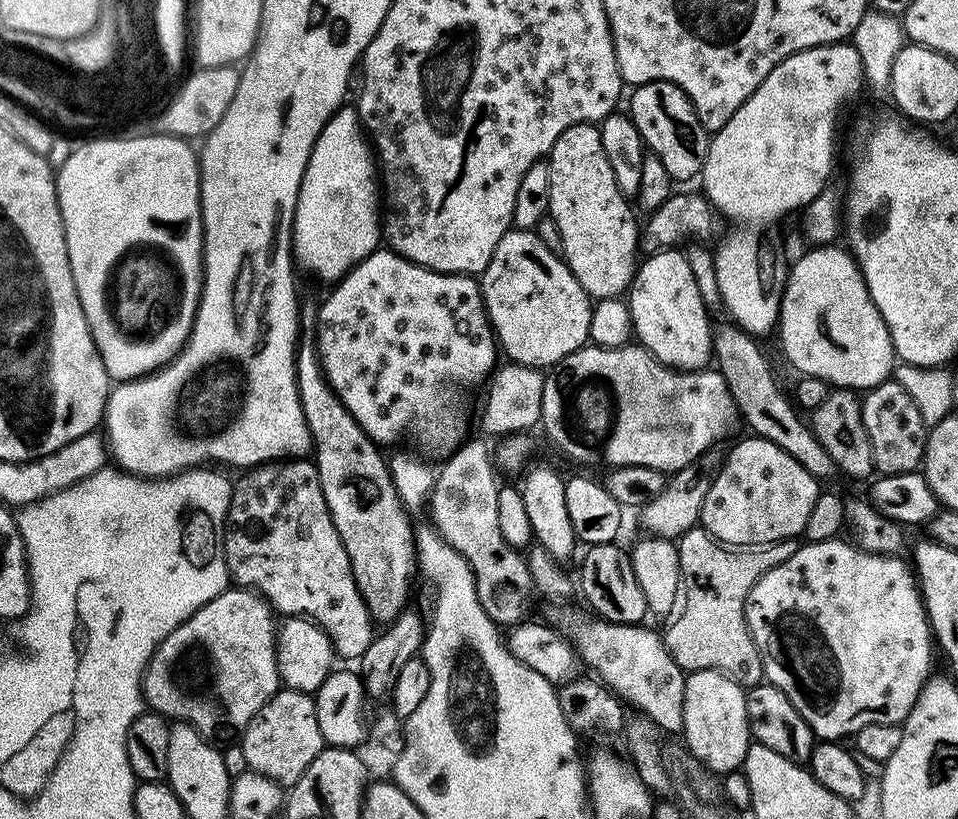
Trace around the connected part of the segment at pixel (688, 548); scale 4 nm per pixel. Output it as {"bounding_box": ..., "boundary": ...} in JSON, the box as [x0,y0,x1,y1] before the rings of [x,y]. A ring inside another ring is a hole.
{"bounding_box":[662,526,797,690],"boundary":[[[702,526],[689,529],[679,538],[676,549],[680,559],[682,577],[682,607],[679,609],[680,617],[668,629],[663,629],[662,637],[674,662],[685,673],[712,668],[715,672],[725,672],[731,680],[736,681],[745,690],[756,687],[764,680],[764,667],[760,651],[750,634],[744,613],[746,598],[750,594],[754,582],[758,582],[758,578],[762,578],[762,574],[766,574],[774,566],[786,562],[786,558],[790,558],[796,553],[797,547],[795,539],[775,540],[773,544],[759,546],[723,544],[721,540],[714,539]]]}

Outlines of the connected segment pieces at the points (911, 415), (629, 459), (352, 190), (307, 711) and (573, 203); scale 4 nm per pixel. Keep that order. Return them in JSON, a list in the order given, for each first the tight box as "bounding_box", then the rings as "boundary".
[{"bounding_box":[860,378,929,476],"boundary":[[[893,378],[883,380],[863,393],[860,409],[863,425],[870,434],[872,466],[880,476],[917,471],[924,463],[929,425],[924,423],[914,399]]]},{"bounding_box":[540,342,738,474],"boundary":[[[636,342],[618,348],[585,346],[558,362],[545,375],[540,424],[549,442],[576,464],[605,460],[609,469],[644,466],[673,474],[688,464],[695,464],[738,420],[735,400],[722,373],[708,371],[667,368]]]},{"bounding_box":[292,106,382,282],"boundary":[[[342,106],[336,111],[311,151],[300,193],[296,217],[292,220],[294,260],[320,280],[335,282],[365,257],[360,247],[368,236],[360,232],[360,224],[379,225],[382,220],[382,192],[378,187],[378,164],[367,140],[355,107]]]},{"bounding_box":[238,687,326,786],"boundary":[[[281,687],[279,692],[268,699],[266,706],[262,706],[262,710],[250,718],[250,726],[246,726],[238,743],[242,754],[246,754],[246,762],[251,771],[281,786],[294,785],[326,747],[324,735],[318,726],[315,699],[309,693]]]},{"bounding_box":[547,124,642,301],"boundary":[[[571,124],[565,132],[558,138],[558,142],[554,142],[552,151],[547,157],[548,169],[550,170],[550,206],[548,207],[548,215],[558,226],[558,234],[562,234],[562,250],[563,261],[567,264],[569,270],[574,274],[574,278],[578,278],[578,282],[582,286],[582,290],[586,290],[586,294],[593,301],[604,299],[614,299],[623,297],[628,289],[632,287],[632,277],[636,275],[638,267],[638,245],[642,235],[641,229],[636,228],[637,213],[634,211],[633,205],[630,203],[629,197],[618,186],[618,182],[614,178],[614,170],[610,166],[610,158],[606,158],[606,150],[602,148],[602,134],[596,124]]]}]

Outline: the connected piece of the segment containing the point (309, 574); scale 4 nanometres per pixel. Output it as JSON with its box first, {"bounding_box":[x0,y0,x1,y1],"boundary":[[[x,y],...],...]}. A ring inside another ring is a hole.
{"bounding_box":[224,458,374,662],"boundary":[[[285,458],[247,469],[241,476],[244,477],[240,481],[237,479],[232,485],[228,523],[224,533],[224,553],[228,563],[229,577],[239,587],[259,592],[277,613],[284,612],[285,617],[305,616],[307,620],[313,620],[330,638],[333,648],[336,649],[337,657],[344,659],[345,656],[346,659],[352,660],[352,662],[359,661],[360,657],[366,654],[366,650],[373,640],[374,631],[372,631],[372,628],[374,628],[374,621],[368,612],[367,604],[363,600],[358,586],[355,584],[354,570],[351,569],[350,558],[347,556],[346,547],[342,544],[342,538],[339,537],[338,530],[335,529],[330,510],[327,509],[327,502],[323,498],[322,486],[319,484],[319,474],[315,463],[308,458]]]}

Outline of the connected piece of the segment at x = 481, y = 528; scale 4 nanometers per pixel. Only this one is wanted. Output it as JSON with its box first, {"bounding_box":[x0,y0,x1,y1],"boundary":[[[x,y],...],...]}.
{"bounding_box":[430,438,534,626],"boundary":[[[468,438],[445,460],[448,461],[441,466],[440,472],[438,468],[434,476],[430,497],[430,509],[432,508],[431,527],[440,533],[440,537],[451,548],[458,550],[460,554],[467,558],[476,579],[478,602],[482,602],[482,610],[486,610],[490,619],[497,626],[519,624],[529,615],[528,603],[531,602],[532,596],[534,597],[534,587],[527,559],[522,555],[521,549],[511,548],[508,545],[506,538],[502,538],[502,530],[498,526],[498,494],[502,484],[501,481],[496,481],[498,472],[494,467],[493,453],[482,441]]]}

